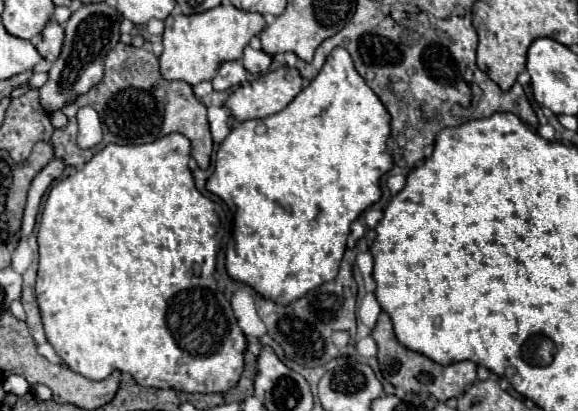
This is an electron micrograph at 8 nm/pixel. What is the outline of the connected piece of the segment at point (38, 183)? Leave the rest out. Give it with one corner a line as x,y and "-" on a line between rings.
53,159
51,163
47,163
47,167
43,167
37,177
33,179
31,187
29,187
29,193
27,193
27,207
25,207
25,215
23,215
23,225
21,225
21,237
29,237
33,233
33,227
35,227
35,217
37,217
37,211
39,211
39,203
41,203
41,197
43,193
47,191
47,187
63,173
65,169
65,163
63,159

